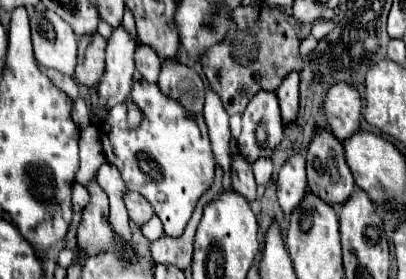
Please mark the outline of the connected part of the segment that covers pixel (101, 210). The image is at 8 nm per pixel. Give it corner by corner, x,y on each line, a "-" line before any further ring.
92,180
88,190
92,198
84,208
84,218
78,228
78,258
84,260
100,252
126,254
132,250
128,240
120,238
120,234
116,234
108,222
108,196
96,180

